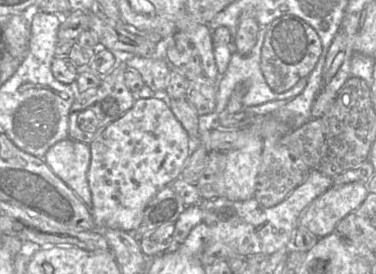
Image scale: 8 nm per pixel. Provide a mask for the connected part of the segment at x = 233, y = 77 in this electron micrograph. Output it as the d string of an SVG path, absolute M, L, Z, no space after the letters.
M267 26L263 27L259 31L256 44L248 54L241 55L237 52L231 54L230 62L226 71L223 75L219 76L219 82L217 83L216 105L213 112L218 114L226 113L226 105L230 95L238 84L243 84L245 87L245 94L242 99L243 108L258 106L272 101L291 100L304 90L307 84L307 78L300 79L291 89L283 93L275 93L268 86L260 68L261 48L263 45L266 30Z

